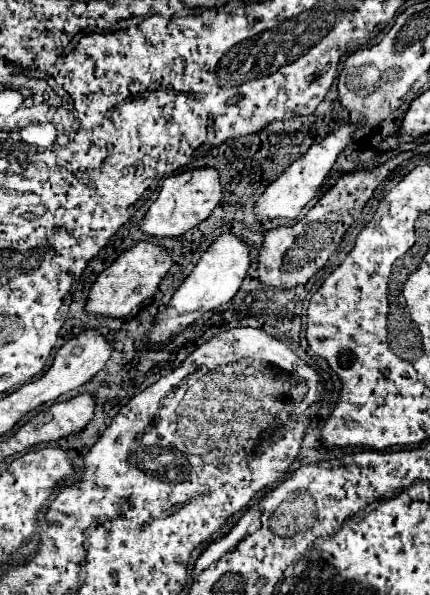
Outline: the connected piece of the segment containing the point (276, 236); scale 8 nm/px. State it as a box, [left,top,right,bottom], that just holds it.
[256,154,408,290]

